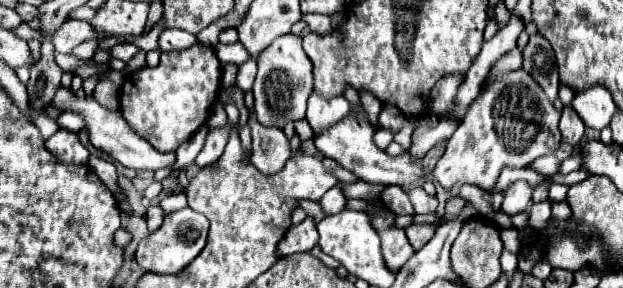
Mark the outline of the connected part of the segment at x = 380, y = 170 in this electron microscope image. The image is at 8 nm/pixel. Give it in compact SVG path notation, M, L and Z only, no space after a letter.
M349 115L345 119L341 119L337 125L323 129L321 133L315 133L313 141L315 147L319 149L321 155L335 159L341 167L353 171L359 179L367 181L367 183L381 183L381 185L407 185L407 183L415 183L415 181L425 181L421 177L421 163L411 159L409 153L403 153L399 157L389 157L385 151L377 149L377 145L373 143L373 133L375 129L363 115Z

